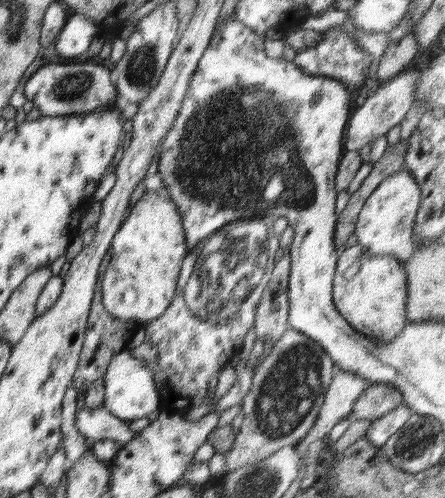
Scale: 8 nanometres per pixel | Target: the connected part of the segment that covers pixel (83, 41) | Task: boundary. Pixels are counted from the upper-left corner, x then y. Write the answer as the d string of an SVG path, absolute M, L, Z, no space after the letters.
M74 13L67 19L55 42L55 49L61 58L85 58L88 46L96 36L97 27L87 16Z

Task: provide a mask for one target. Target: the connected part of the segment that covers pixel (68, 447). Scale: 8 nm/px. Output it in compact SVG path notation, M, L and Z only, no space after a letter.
M74 384L68 386L63 398L63 407L61 410L61 435L65 451L65 460L68 465L72 465L80 456L84 456L87 452L85 447L85 436L77 429L75 425L76 403L79 400L80 394Z

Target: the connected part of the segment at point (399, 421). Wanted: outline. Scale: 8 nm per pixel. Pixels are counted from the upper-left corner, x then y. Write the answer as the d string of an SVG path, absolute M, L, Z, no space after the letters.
M402 404L371 420L365 439L372 445L381 447L412 415L413 411Z

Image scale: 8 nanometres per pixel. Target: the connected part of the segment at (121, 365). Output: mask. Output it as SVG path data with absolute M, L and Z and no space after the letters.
M130 350L119 352L112 358L103 379L104 399L102 403L116 418L129 423L148 416L162 406L156 387L154 387L153 370L148 368L143 359L135 358Z

